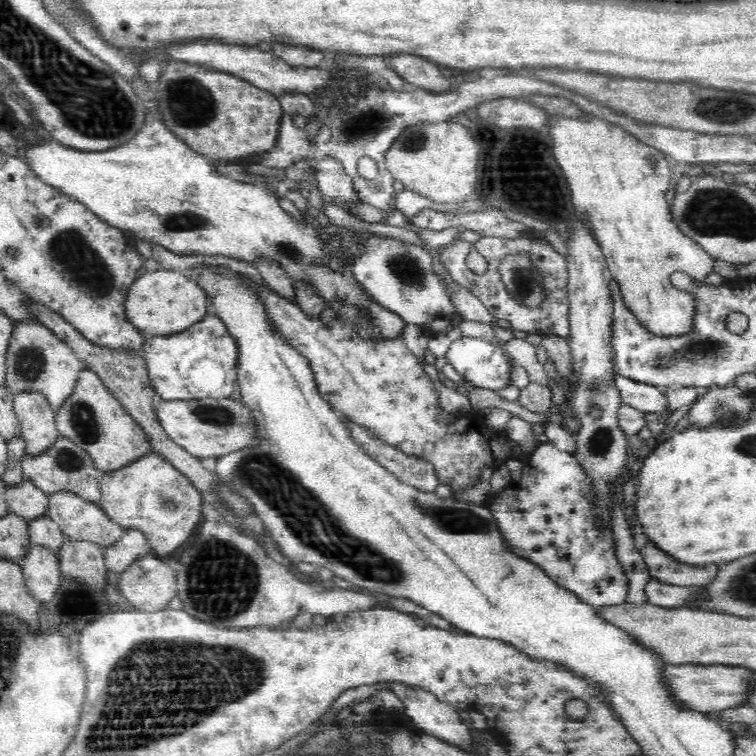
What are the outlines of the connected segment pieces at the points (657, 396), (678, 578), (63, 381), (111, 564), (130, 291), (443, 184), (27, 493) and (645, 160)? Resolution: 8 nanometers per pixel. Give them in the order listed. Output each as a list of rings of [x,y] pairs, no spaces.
[[[614,371],[610,374],[610,382],[618,393],[621,404],[633,406],[644,413],[661,413],[668,404],[666,393],[662,388],[635,382],[630,378],[619,376]]]
[[[646,540],[646,544],[640,546],[638,552],[648,569],[649,578],[662,584],[708,585],[718,576],[718,570],[721,568],[719,564],[692,566],[692,564],[680,562],[670,553],[660,550],[652,540]]]
[[[38,325],[15,328],[10,349],[6,354],[8,388],[12,395],[38,392],[49,404],[50,410],[59,414],[62,404],[70,398],[81,378],[83,363],[53,332]]]
[[[138,530],[124,531],[116,547],[103,550],[110,572],[124,574],[132,564],[151,553],[150,541]]]
[[[162,267],[146,271],[126,289],[123,312],[126,321],[144,338],[170,336],[197,324],[208,313],[208,296],[195,280],[189,279],[185,272],[165,270]]]
[[[451,120],[442,122],[420,121],[405,126],[384,153],[384,162],[394,180],[402,182],[403,187],[413,190],[430,200],[443,204],[456,203],[471,198],[477,184],[477,168],[481,152],[480,143],[474,140],[470,130]]]
[[[29,481],[22,482],[18,488],[6,490],[5,499],[11,514],[22,519],[27,525],[47,516],[49,498]]]
[[[592,118],[592,122],[579,122],[557,119],[558,123],[554,122],[549,133],[554,139],[554,157],[567,178],[576,212],[588,208],[592,213],[594,235],[600,241],[611,280],[618,285],[626,310],[650,337],[680,339],[692,335],[696,325],[697,293],[693,288],[677,289],[673,286],[672,274],[680,272],[691,280],[694,287],[701,287],[705,284],[704,280],[714,274],[715,259],[695,242],[682,236],[671,223],[669,206],[664,199],[672,174],[666,155],[638,142],[619,126],[612,126],[603,120]]]

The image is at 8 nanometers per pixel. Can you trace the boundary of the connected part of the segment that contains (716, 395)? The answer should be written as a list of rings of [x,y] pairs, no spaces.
[[[713,386],[712,390],[699,395],[694,407],[689,410],[688,418],[691,423],[700,425],[714,424],[735,414],[746,416],[747,404],[742,391],[734,387]]]

